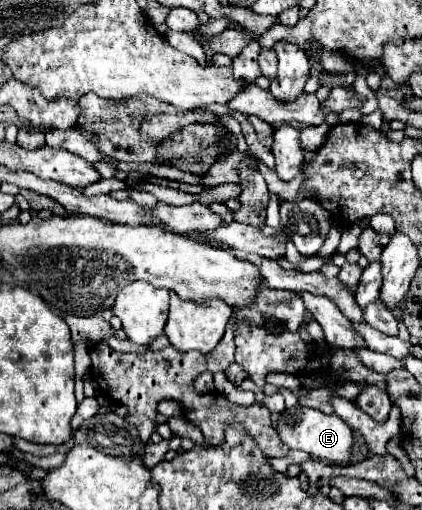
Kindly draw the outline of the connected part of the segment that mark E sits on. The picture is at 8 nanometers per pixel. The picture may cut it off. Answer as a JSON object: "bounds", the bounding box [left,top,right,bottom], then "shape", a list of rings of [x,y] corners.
{"bounds":[276,406,354,464],"shape":[[[296,406],[296,408],[290,408],[290,410],[282,412],[276,430],[278,430],[280,440],[288,448],[304,450],[314,460],[322,460],[322,462],[330,462],[330,464],[344,464],[352,456],[354,432],[338,414],[328,416],[328,414],[322,414],[320,410],[314,410],[314,408]]]}

